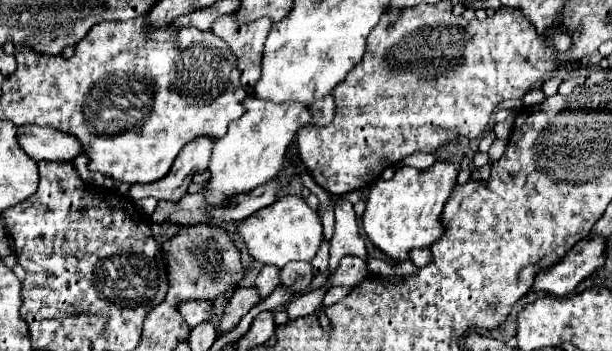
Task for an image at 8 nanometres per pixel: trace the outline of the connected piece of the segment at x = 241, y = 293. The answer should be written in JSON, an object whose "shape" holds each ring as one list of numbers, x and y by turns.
{"shape":[[255,286,237,288,233,298,229,300,229,304,225,306,225,314,221,318,221,332,227,332,227,330,235,328,235,324,241,320,241,316,247,314,259,302,261,302,261,296,259,296]]}

